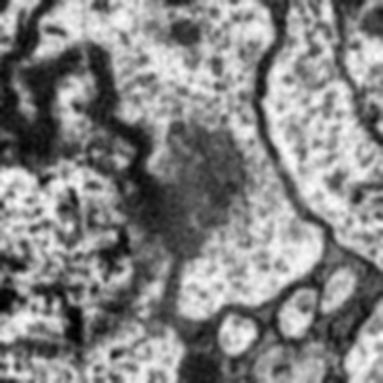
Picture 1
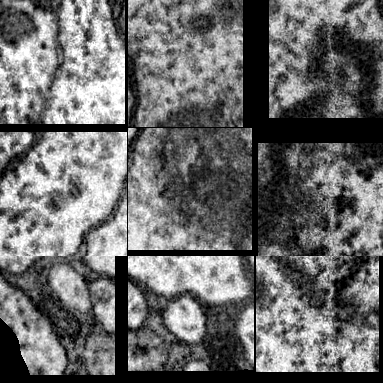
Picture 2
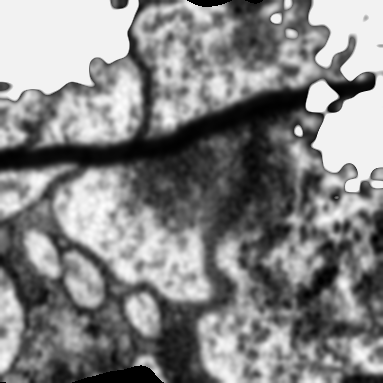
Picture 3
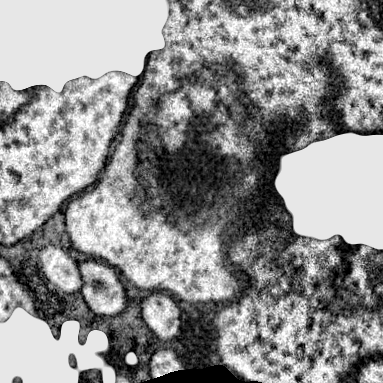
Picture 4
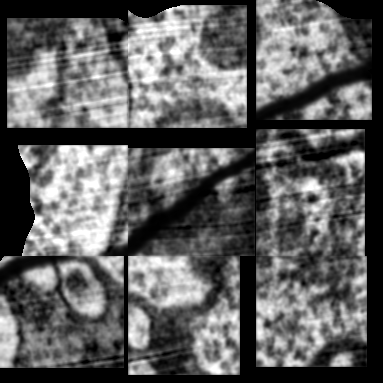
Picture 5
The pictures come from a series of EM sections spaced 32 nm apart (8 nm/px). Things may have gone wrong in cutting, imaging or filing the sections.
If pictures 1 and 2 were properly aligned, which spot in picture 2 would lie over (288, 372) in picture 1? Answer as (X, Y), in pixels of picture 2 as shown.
(134, 358)

